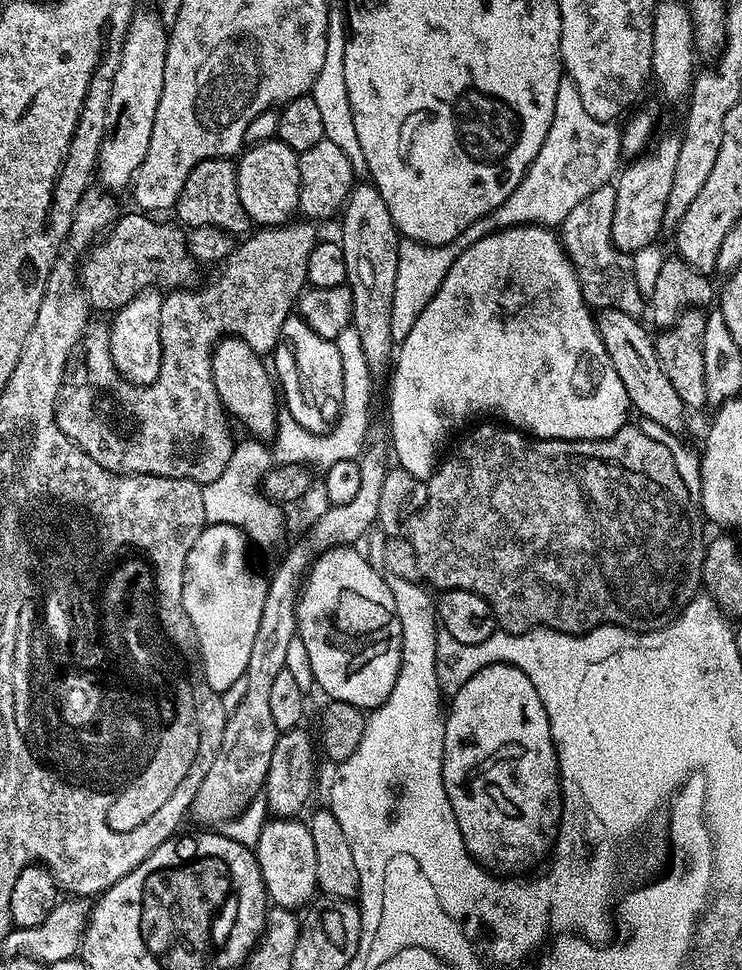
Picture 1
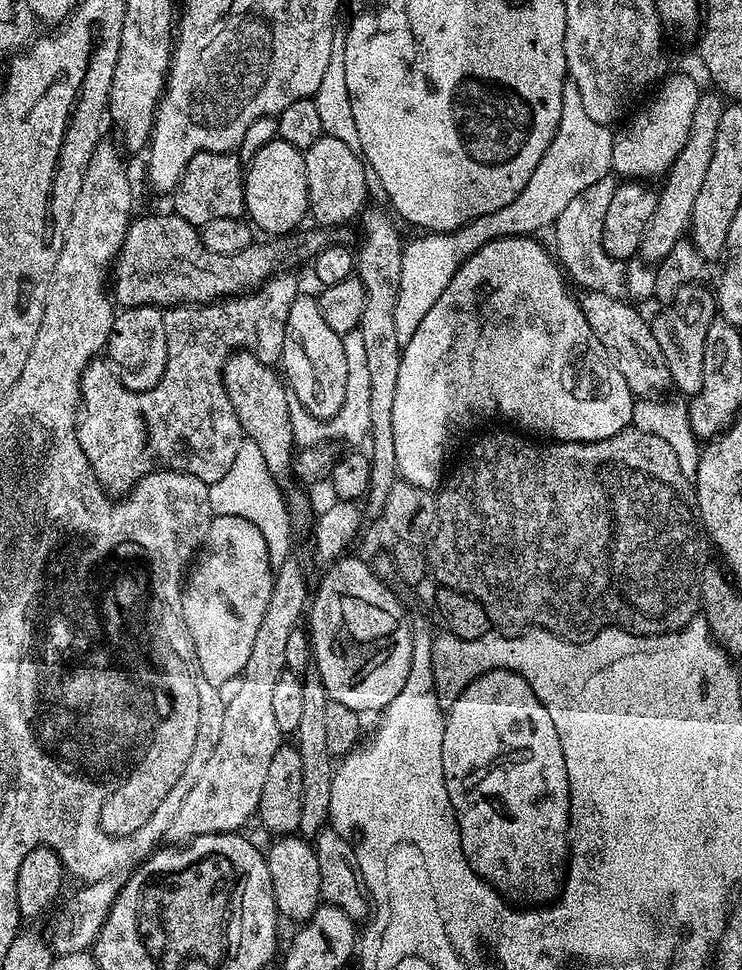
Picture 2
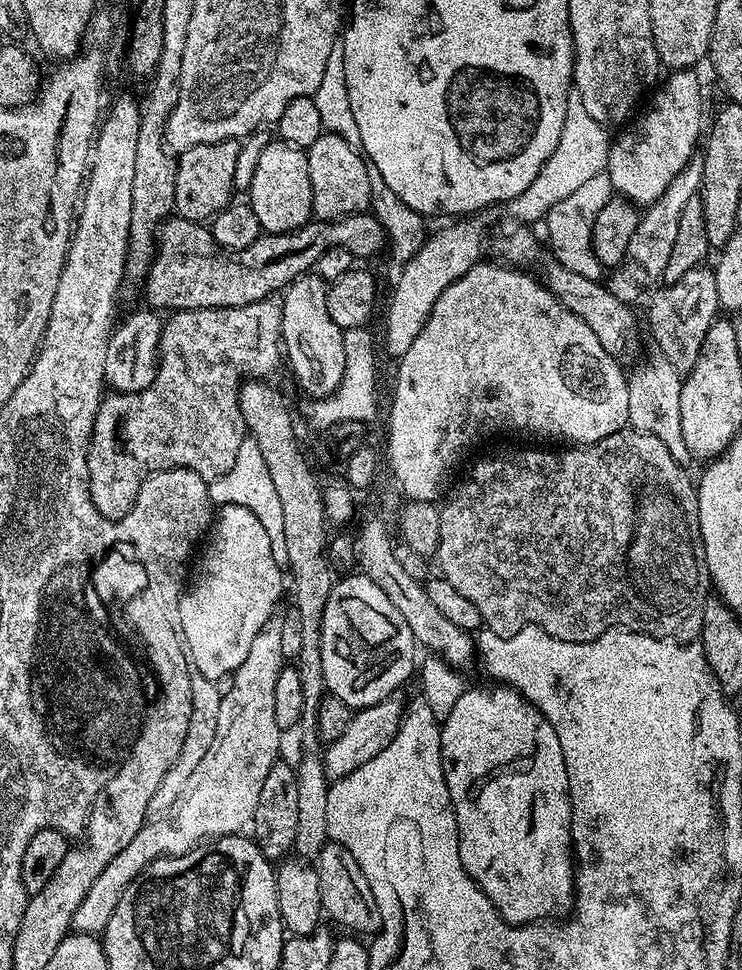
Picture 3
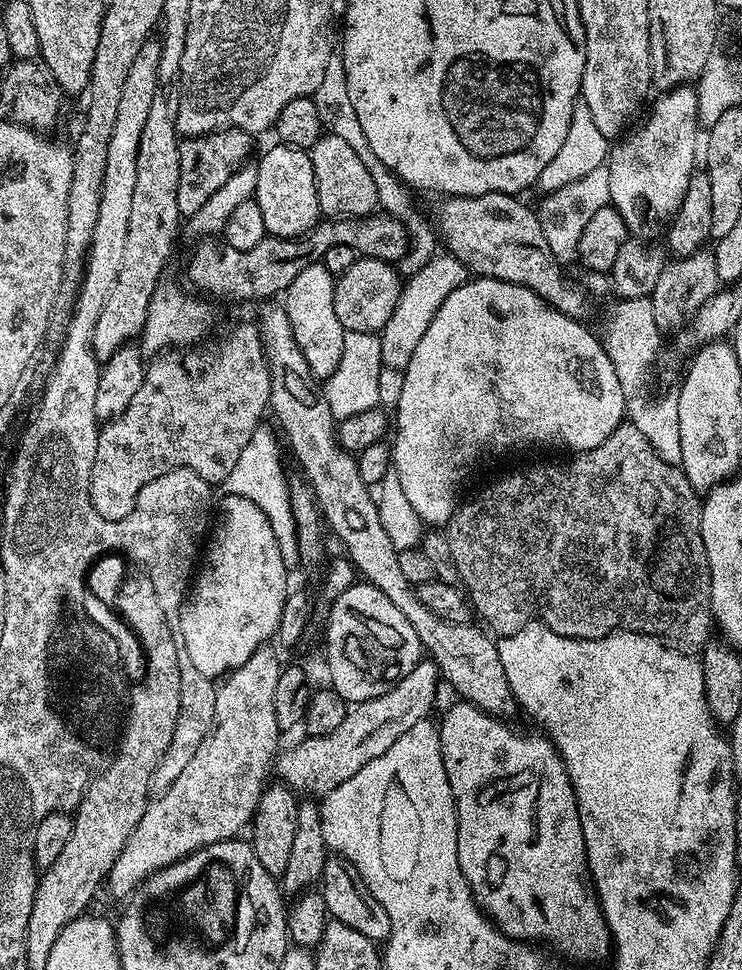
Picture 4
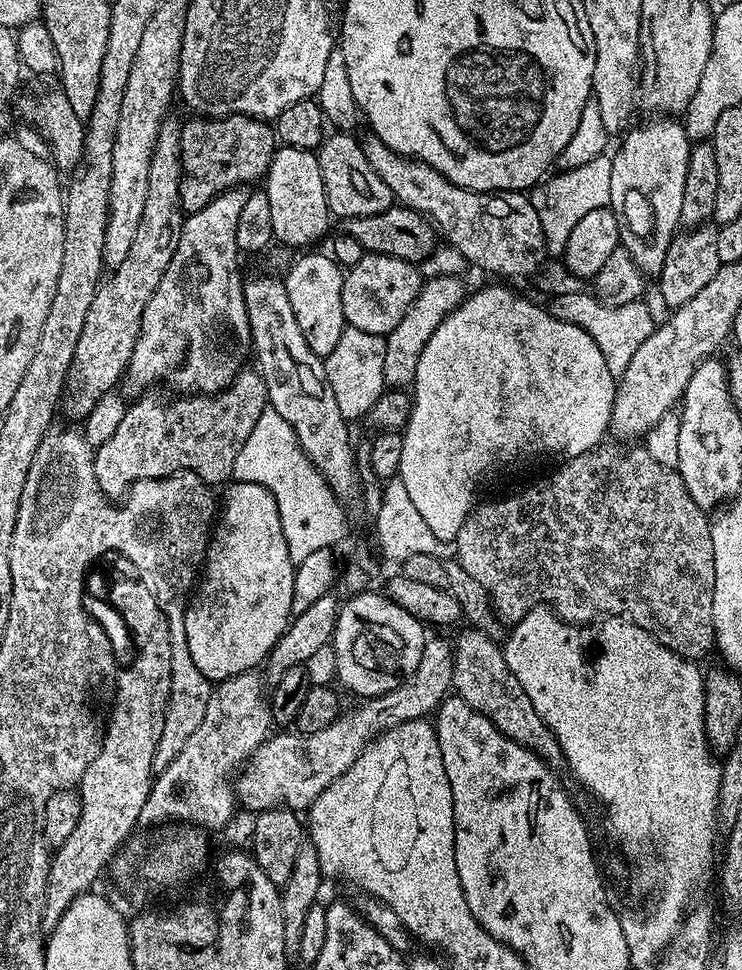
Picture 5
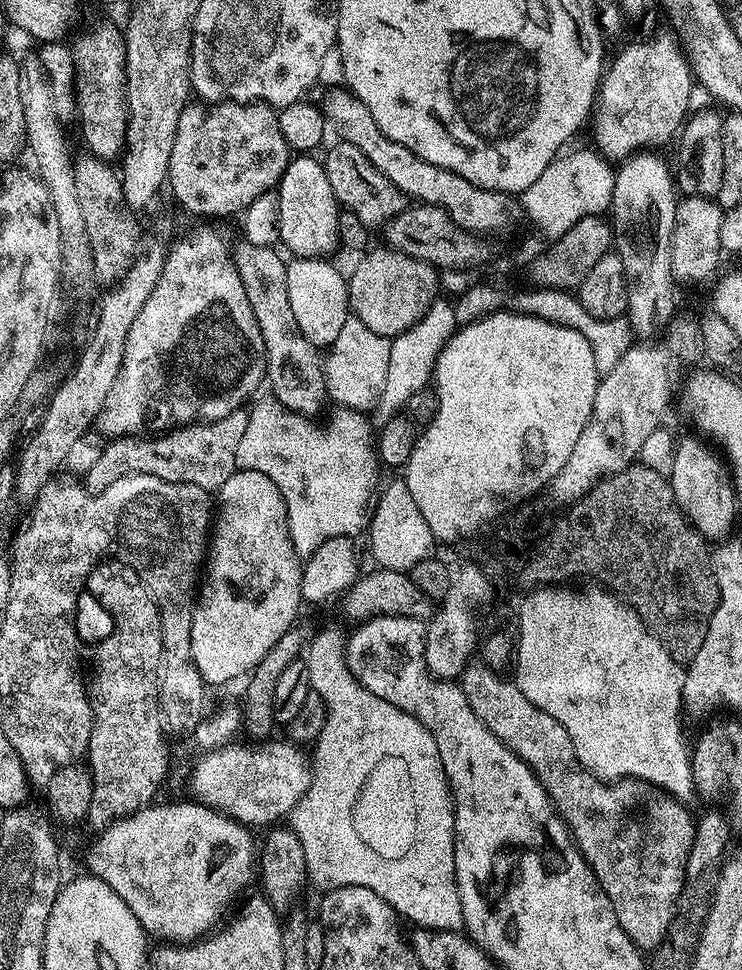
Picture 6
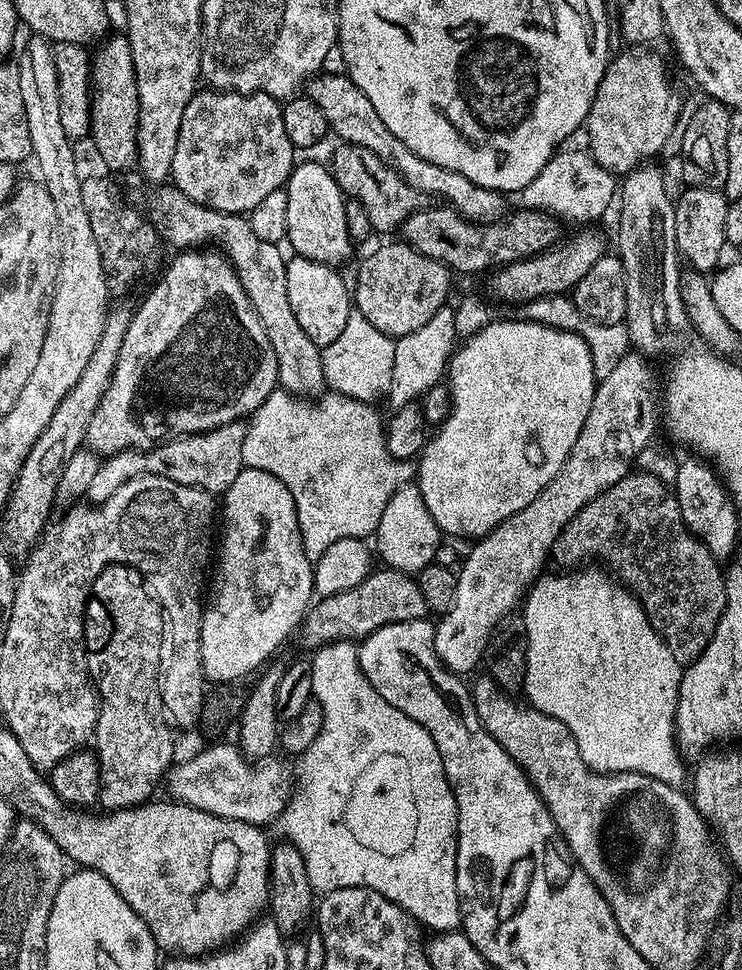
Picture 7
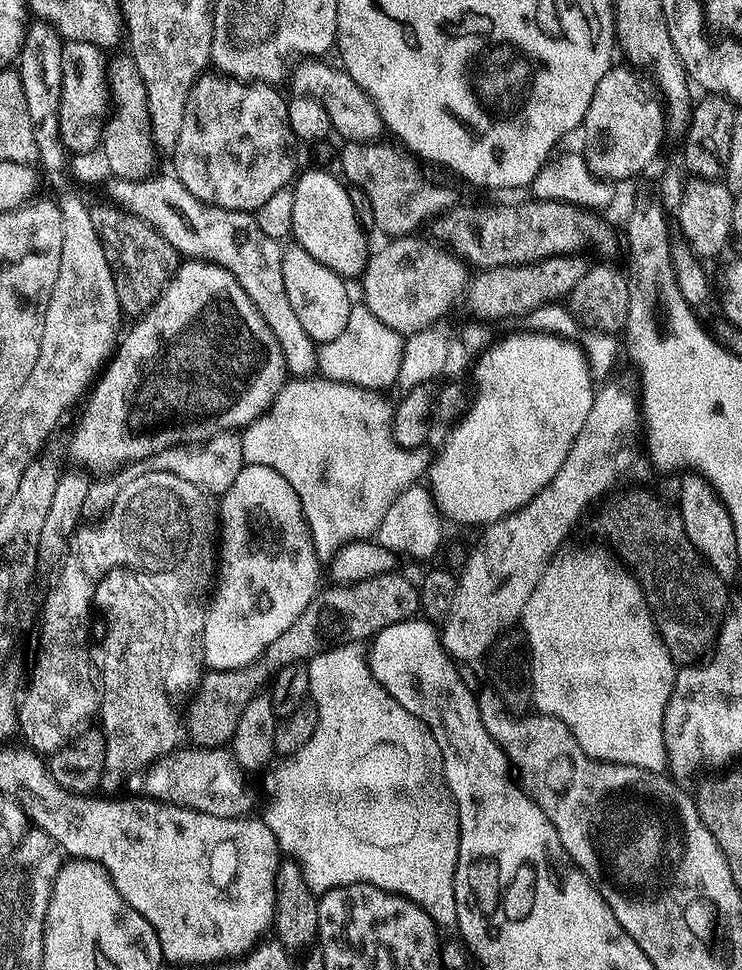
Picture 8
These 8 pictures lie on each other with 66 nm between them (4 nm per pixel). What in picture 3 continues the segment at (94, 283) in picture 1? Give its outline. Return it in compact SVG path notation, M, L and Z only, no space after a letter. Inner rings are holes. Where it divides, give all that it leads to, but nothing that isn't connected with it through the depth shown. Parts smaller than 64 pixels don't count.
M371 211L356 212L352 216L341 216L338 220L317 220L315 218L296 228L292 232L273 232L262 234L246 250L227 252L214 242L211 227L195 220L184 220L173 215L160 225L156 242L156 256L148 275L142 281L144 296L151 307L156 310L183 310L186 308L237 308L250 302L258 302L267 296L283 293L289 284L299 276L311 273L315 269L318 258L326 254L326 250L334 250L334 246L342 246L342 250L350 250L353 258L360 256L376 256L386 248L386 237L382 222Z

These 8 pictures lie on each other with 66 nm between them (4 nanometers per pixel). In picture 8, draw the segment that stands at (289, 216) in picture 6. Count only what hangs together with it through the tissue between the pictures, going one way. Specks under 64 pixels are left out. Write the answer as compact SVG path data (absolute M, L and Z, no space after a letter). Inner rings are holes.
M303 172L295 177L292 188L294 214L291 239L302 250L306 250L310 258L322 262L322 266L334 270L339 276L363 277L370 255L369 233L356 217L347 187L328 172Z

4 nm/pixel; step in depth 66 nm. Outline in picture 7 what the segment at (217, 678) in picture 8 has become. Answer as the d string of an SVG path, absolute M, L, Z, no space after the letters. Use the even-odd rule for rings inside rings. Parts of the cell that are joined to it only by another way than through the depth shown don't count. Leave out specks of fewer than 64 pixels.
M385 567L385 572L372 570L360 585L347 592L335 593L317 599L309 607L299 629L298 637L308 650L324 647L329 642L339 639L355 641L369 636L375 628L386 624L397 624L407 620L423 620L430 609L422 590L415 579L404 572L395 572L395 567Z

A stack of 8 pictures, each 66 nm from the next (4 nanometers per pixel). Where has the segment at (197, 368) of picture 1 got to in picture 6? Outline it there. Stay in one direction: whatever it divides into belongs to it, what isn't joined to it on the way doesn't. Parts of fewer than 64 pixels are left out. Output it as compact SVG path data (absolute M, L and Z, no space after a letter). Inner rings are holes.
M243 407L226 414L224 418L218 418L211 422L191 422L183 426L173 427L163 434L131 434L128 436L117 436L109 439L102 450L102 458L94 462L86 473L86 484L93 492L98 493L106 490L112 482L116 482L123 476L150 474L163 480L173 480L179 484L193 484L202 486L209 490L219 490L238 470L236 459L238 458L238 446L242 443L242 434L246 431L248 413Z

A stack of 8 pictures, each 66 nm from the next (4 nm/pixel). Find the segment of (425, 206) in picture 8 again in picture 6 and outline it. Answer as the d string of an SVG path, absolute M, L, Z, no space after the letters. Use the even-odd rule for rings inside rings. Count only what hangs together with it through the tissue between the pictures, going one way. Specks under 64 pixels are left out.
M343 142L336 145L322 156L322 163L326 170L326 178L330 178L330 190L334 190L334 198L343 211L354 214L358 222L369 226L383 226L392 220L406 207L406 197L358 150L358 146L350 146Z

